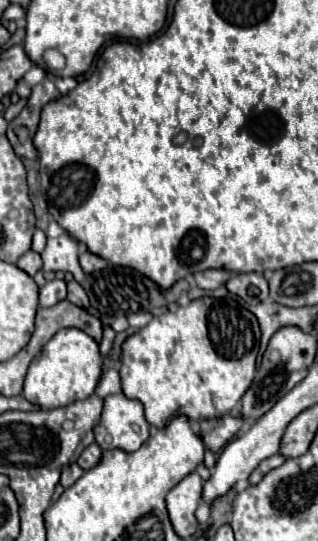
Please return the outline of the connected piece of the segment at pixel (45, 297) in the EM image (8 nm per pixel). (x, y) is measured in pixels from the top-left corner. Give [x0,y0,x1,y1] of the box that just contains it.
[39,280,67,306]

